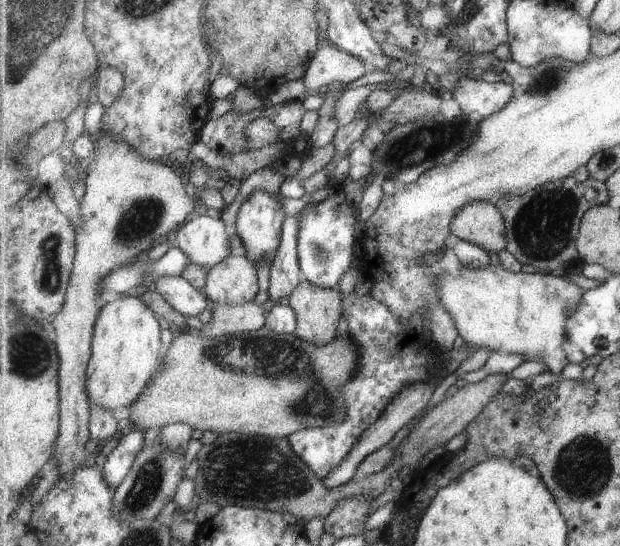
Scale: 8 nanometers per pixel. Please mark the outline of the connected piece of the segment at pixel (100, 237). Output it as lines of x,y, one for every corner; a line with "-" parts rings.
109,133
98,134
96,142
96,158
91,162
86,178
87,192
80,198
82,221
76,226
76,261
71,273
70,285
66,294
65,304
60,312
50,319
50,323
56,332
56,343
60,354
60,433
54,454
58,462
61,478
75,473
84,466
89,456
87,442
92,439
90,431
91,406
90,396
87,392
87,369
92,357
92,343
97,319
102,307
100,307
100,284
103,279
114,270
129,264
139,252
149,250
169,232
177,230
180,225
189,221
202,206
196,198
189,196
186,186
177,176
177,172
166,166
163,160
149,160
142,157
127,141
114,139

